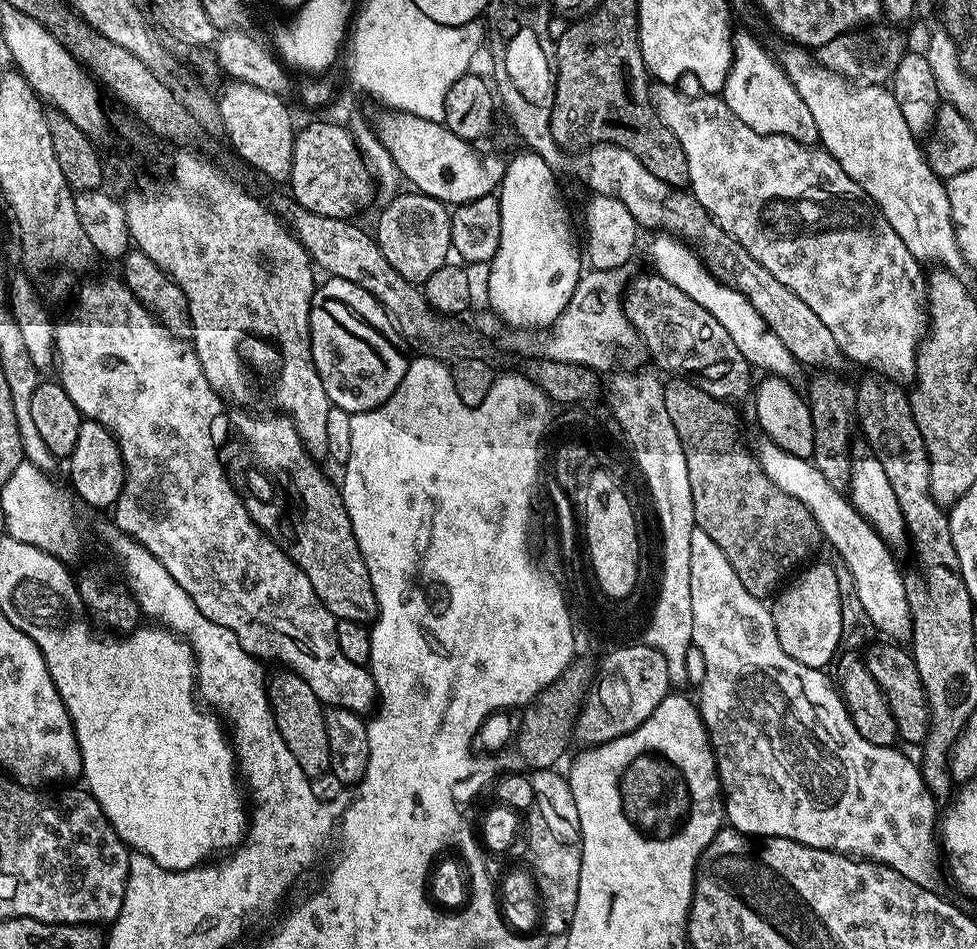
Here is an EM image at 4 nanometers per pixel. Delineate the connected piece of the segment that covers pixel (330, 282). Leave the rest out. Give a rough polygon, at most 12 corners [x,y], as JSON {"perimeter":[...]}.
{"perimeter":[[362,286],[312,294],[310,334],[332,407],[378,408],[406,341]]}

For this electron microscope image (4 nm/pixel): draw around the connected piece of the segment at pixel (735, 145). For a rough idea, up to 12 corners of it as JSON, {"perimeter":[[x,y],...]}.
{"perimeter":[[653,83],[688,184],[851,363],[897,382],[921,261],[824,147]]}

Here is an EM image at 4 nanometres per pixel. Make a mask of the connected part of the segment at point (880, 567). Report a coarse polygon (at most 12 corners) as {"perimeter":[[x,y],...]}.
{"perimeter":[[769,438],[762,470],[814,514],[888,638],[912,630],[893,549],[811,459]]}

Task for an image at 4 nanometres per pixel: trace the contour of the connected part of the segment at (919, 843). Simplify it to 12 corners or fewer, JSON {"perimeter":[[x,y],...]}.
{"perimeter":[[691,535],[698,707],[753,838],[939,889],[937,801]]}

